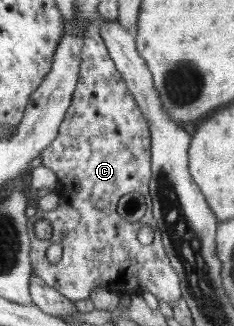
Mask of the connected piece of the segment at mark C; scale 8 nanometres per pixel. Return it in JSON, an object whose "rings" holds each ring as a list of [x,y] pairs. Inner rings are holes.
{"rings":[[[91,24],[86,26],[84,30],[85,37],[85,46],[83,46],[81,58],[83,62],[81,64],[81,69],[79,69],[79,82],[72,100],[72,105],[67,111],[65,120],[60,126],[60,131],[58,137],[41,153],[40,158],[42,159],[42,164],[49,169],[55,172],[57,178],[61,182],[61,191],[60,196],[60,205],[59,208],[55,211],[46,212],[46,211],[37,211],[33,218],[30,218],[28,222],[28,227],[31,235],[31,260],[34,265],[34,272],[39,275],[45,282],[48,282],[49,286],[56,288],[61,294],[64,294],[67,298],[70,298],[72,301],[84,301],[98,289],[107,289],[110,291],[115,291],[119,294],[133,294],[135,292],[150,292],[153,294],[157,300],[162,300],[169,304],[171,308],[177,305],[177,302],[181,300],[183,296],[181,279],[179,274],[176,273],[175,267],[171,264],[171,259],[169,258],[166,246],[164,245],[163,239],[161,238],[160,232],[158,231],[158,222],[154,218],[153,205],[151,201],[148,203],[149,208],[147,210],[147,215],[137,222],[129,222],[127,219],[123,219],[121,214],[118,212],[118,204],[122,196],[129,194],[130,192],[140,192],[143,196],[146,196],[151,200],[150,196],[150,184],[153,177],[152,174],[152,161],[153,161],[153,150],[152,150],[152,132],[150,129],[150,122],[146,119],[146,114],[142,111],[142,107],[139,106],[139,103],[135,100],[134,94],[130,91],[130,87],[126,83],[126,78],[121,71],[118,70],[114,58],[111,58],[110,50],[102,37],[102,32],[100,31],[97,24]],[[47,219],[50,221],[52,226],[52,237],[47,240],[40,240],[36,238],[35,235],[35,226],[32,225],[33,221],[39,222],[39,220]],[[143,226],[151,227],[151,232],[153,238],[149,245],[143,245],[139,242],[139,232]],[[60,243],[63,248],[62,257],[60,261],[52,264],[47,260],[47,250],[51,244]]]}

